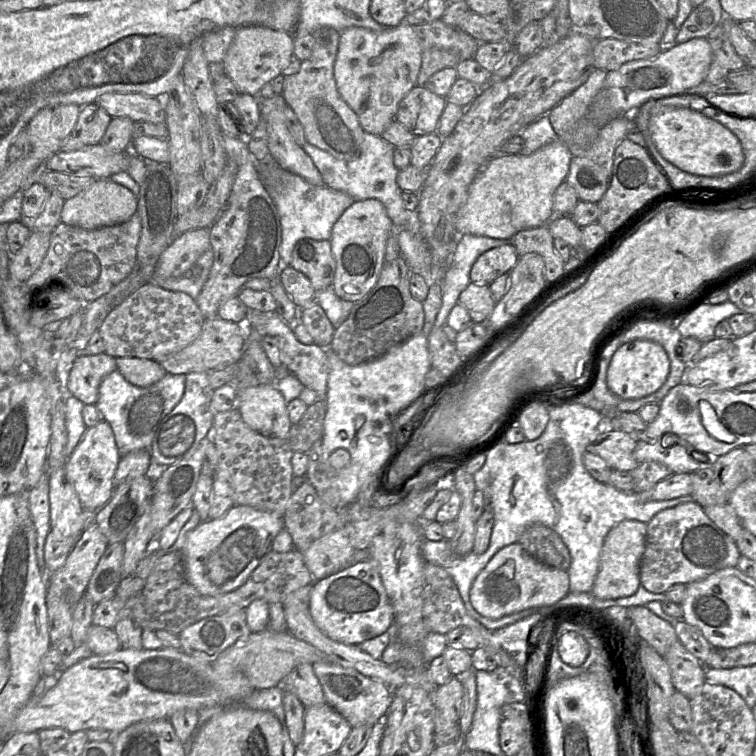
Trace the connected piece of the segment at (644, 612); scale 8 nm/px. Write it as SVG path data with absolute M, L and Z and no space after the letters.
M646 606L628 608L629 617L636 626L637 637L646 641L664 657L670 647L679 641L675 626L654 614Z

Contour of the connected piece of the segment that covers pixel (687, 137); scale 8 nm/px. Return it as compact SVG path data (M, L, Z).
M667 107L651 116L649 130L659 153L690 174L719 176L739 170L744 153L739 139L721 123L688 108Z

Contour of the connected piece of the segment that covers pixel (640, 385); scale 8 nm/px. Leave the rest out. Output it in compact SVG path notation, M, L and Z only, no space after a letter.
M634 340L620 346L613 354L607 370L607 386L622 399L640 399L656 392L666 381L670 369L664 348L649 340Z

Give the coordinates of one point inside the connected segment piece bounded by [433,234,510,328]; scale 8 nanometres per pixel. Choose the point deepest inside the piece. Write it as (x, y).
(456, 278)

